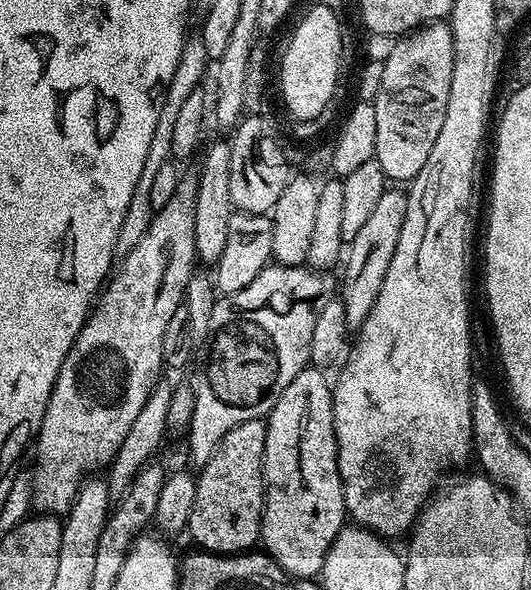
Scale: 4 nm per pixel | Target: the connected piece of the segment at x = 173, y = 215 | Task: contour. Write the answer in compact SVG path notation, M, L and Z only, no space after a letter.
M180 176L169 203L158 209L141 241L118 262L113 276L96 300L86 325L81 327L69 355L65 355L65 363L61 363L55 389L49 395L47 410L33 445L35 473L30 474L31 500L40 514L66 514L85 478L99 471L102 465L103 468L110 466L125 435L129 435L129 427L133 427L141 407L145 407L145 399L149 399L155 386L160 384L159 372L165 369L165 327L169 327L169 319L173 319L175 312L184 304L190 277L197 272L193 219L198 186L198 176Z

